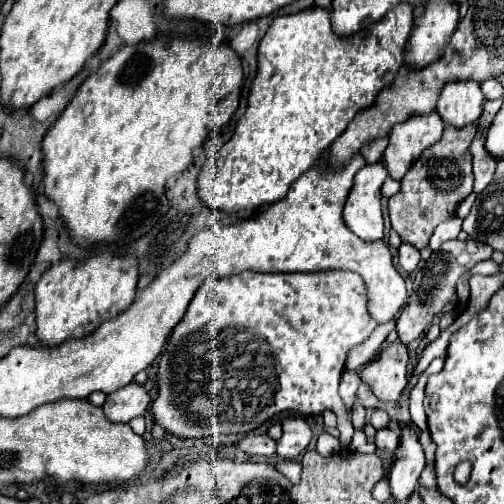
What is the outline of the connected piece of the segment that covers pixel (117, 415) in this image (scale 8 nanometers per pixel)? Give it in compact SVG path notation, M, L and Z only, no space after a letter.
M129 383L127 387L121 387L107 395L103 413L113 423L129 423L133 417L143 415L147 411L149 403L151 403L151 399L149 399L147 391L137 383Z

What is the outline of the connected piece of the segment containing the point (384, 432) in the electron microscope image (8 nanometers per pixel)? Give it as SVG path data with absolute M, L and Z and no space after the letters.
M383 427L377 431L375 435L375 445L379 451L387 451L387 453L393 453L395 451L395 445L399 443L399 435L389 429L389 427Z

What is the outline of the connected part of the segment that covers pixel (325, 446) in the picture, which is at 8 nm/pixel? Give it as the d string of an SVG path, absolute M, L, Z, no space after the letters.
M327 432L319 435L316 450L320 455L327 456L340 451L340 441Z

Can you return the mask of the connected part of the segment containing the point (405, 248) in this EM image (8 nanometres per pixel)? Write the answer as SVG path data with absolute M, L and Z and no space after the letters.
M403 243L401 247L399 247L399 265L407 271L407 273L411 273L411 271L415 271L417 267L419 267L419 249L415 249L413 245L407 245L407 243Z

